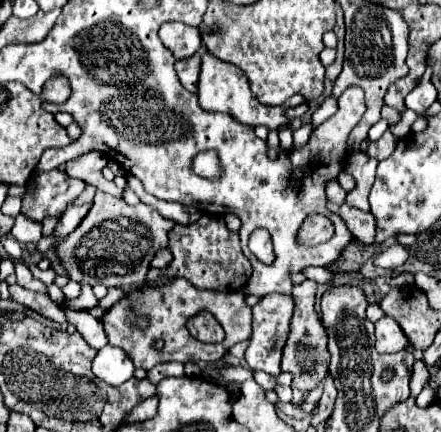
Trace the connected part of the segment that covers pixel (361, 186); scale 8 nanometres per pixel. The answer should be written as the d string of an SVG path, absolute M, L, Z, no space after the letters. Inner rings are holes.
M354 152L347 157L345 171L355 178L355 192L347 192L345 204L355 206L362 211L370 211L368 196L376 178L377 160L365 152Z

